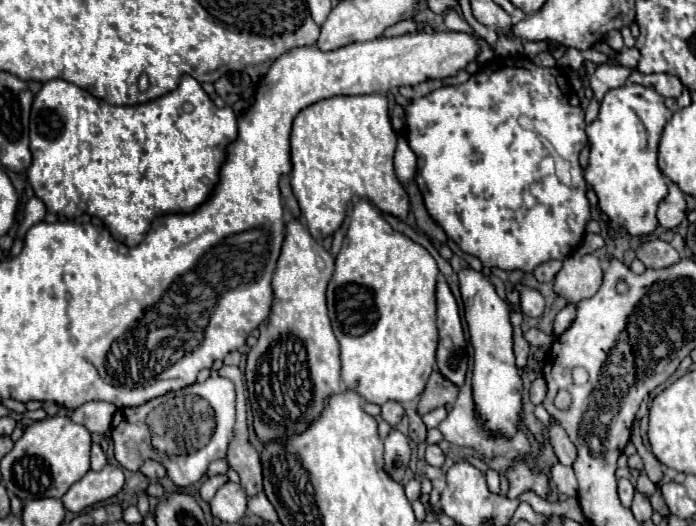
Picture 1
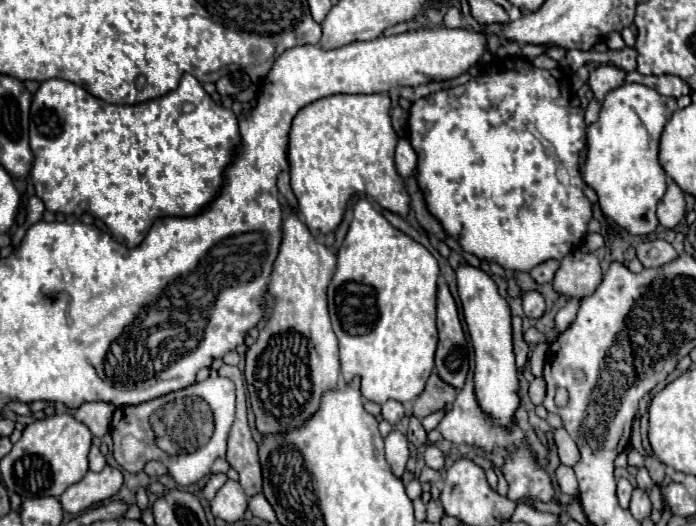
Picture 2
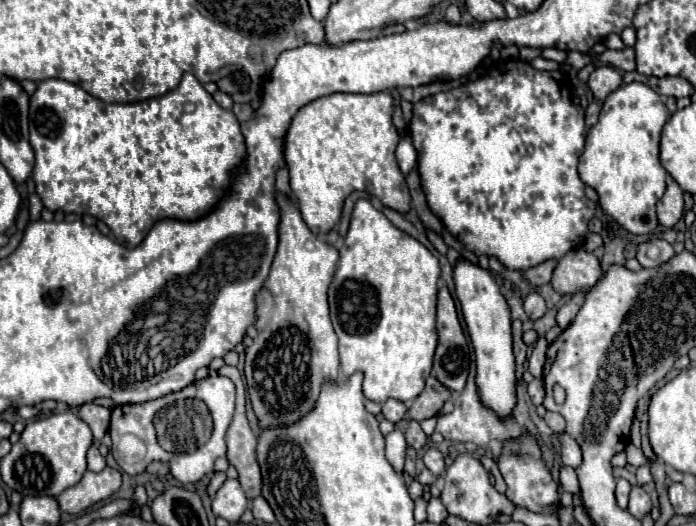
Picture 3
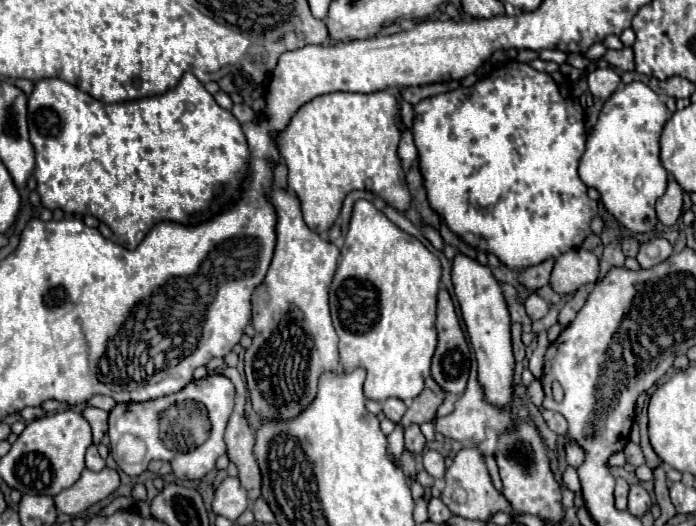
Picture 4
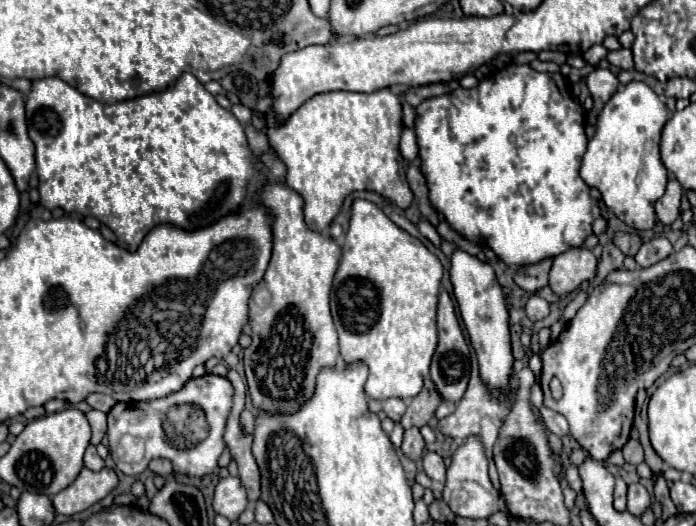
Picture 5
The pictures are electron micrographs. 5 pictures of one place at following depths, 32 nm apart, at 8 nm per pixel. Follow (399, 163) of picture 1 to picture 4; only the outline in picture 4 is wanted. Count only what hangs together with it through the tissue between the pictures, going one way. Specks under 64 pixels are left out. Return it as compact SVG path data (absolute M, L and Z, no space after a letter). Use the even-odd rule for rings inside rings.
M410 130L402 132L402 140L400 140L400 146L398 146L398 156L402 160L404 170L408 170L414 164L416 156L418 156L418 150L416 150L416 144L414 144L414 136L412 136Z

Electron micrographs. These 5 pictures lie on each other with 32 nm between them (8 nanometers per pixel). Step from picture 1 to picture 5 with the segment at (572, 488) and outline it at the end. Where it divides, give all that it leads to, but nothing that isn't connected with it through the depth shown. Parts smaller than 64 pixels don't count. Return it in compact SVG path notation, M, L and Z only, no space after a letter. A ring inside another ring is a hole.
M570 464L568 470L566 470L566 480L568 484L580 494L582 492L582 480L580 480L580 474L578 474L578 466L576 464Z

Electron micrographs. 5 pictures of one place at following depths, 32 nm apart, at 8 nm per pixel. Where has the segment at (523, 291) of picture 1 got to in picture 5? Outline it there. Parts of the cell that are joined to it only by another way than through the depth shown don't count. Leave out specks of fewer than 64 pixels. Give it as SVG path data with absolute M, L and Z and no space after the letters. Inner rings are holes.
M536 294L530 296L530 300L528 300L528 304L526 304L526 314L528 314L528 318L530 318L532 322L546 318L548 312L550 312L550 306L548 306L548 302L546 302L544 298L540 298L540 296L536 296Z

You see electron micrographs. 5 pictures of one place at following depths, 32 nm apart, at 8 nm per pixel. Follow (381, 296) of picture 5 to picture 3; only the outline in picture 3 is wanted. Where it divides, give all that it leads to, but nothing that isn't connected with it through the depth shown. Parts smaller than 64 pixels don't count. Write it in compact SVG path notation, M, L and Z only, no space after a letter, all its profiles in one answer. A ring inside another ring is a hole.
M370 200L354 204L352 220L344 246L340 250L338 270L328 290L330 316L334 332L340 340L340 366L344 376L356 370L364 372L364 396L374 402L388 398L414 400L424 390L424 380L432 370L436 350L436 294L438 294L440 264L438 258L416 238L398 230Z

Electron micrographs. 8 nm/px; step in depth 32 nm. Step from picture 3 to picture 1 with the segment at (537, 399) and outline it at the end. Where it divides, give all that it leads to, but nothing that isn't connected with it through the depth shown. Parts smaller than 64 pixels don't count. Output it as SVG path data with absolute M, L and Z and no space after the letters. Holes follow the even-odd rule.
M538 376L530 386L530 400L532 400L532 403L542 403L544 398L546 398L546 382L544 382L542 376Z

